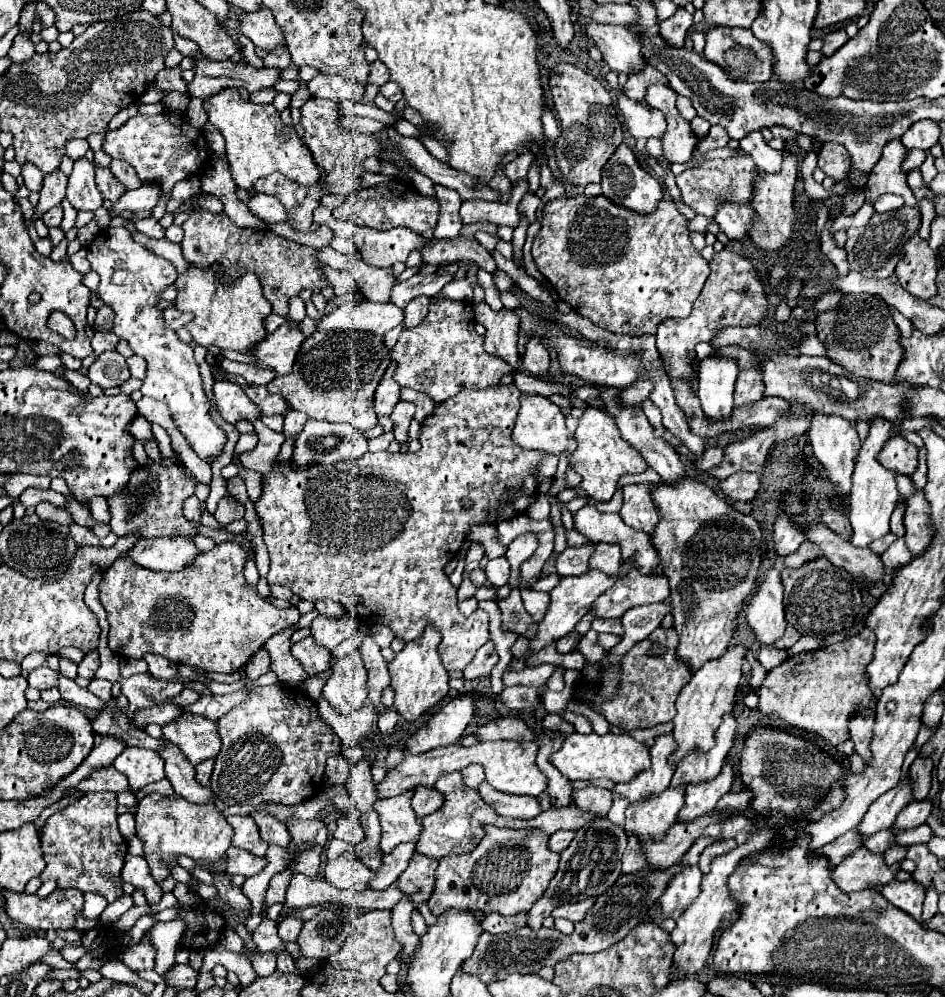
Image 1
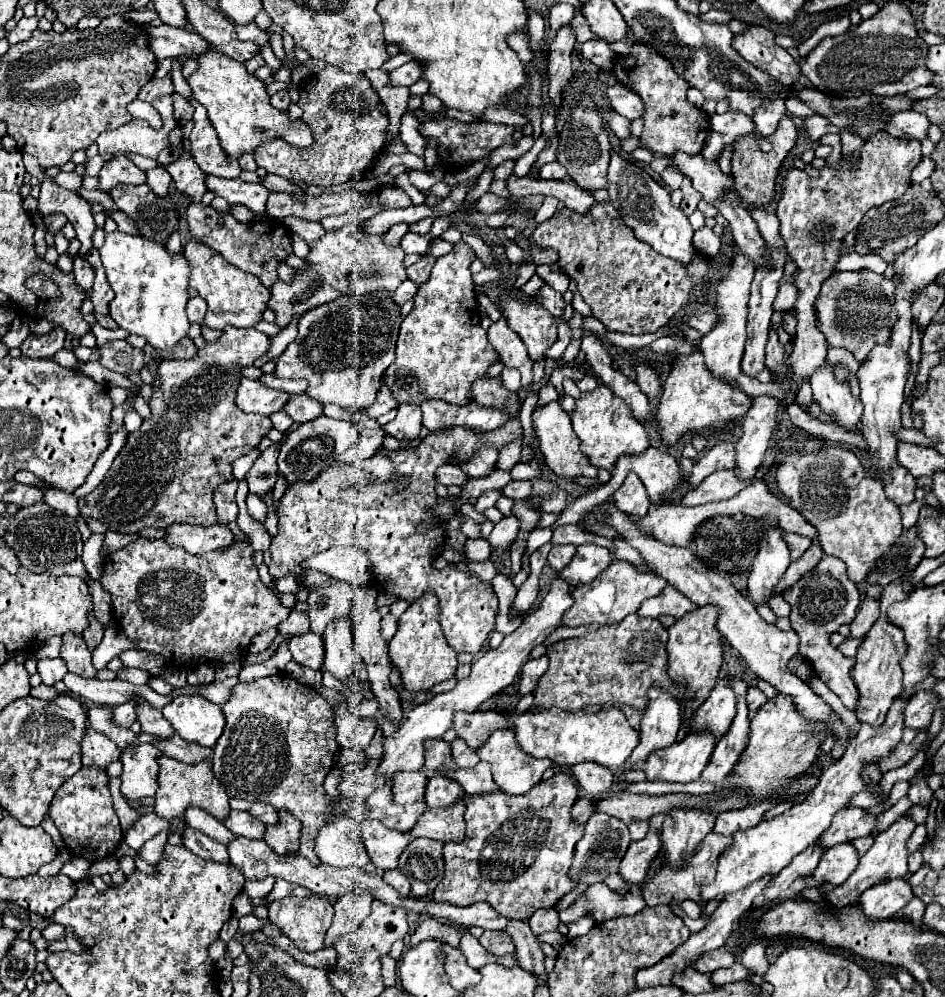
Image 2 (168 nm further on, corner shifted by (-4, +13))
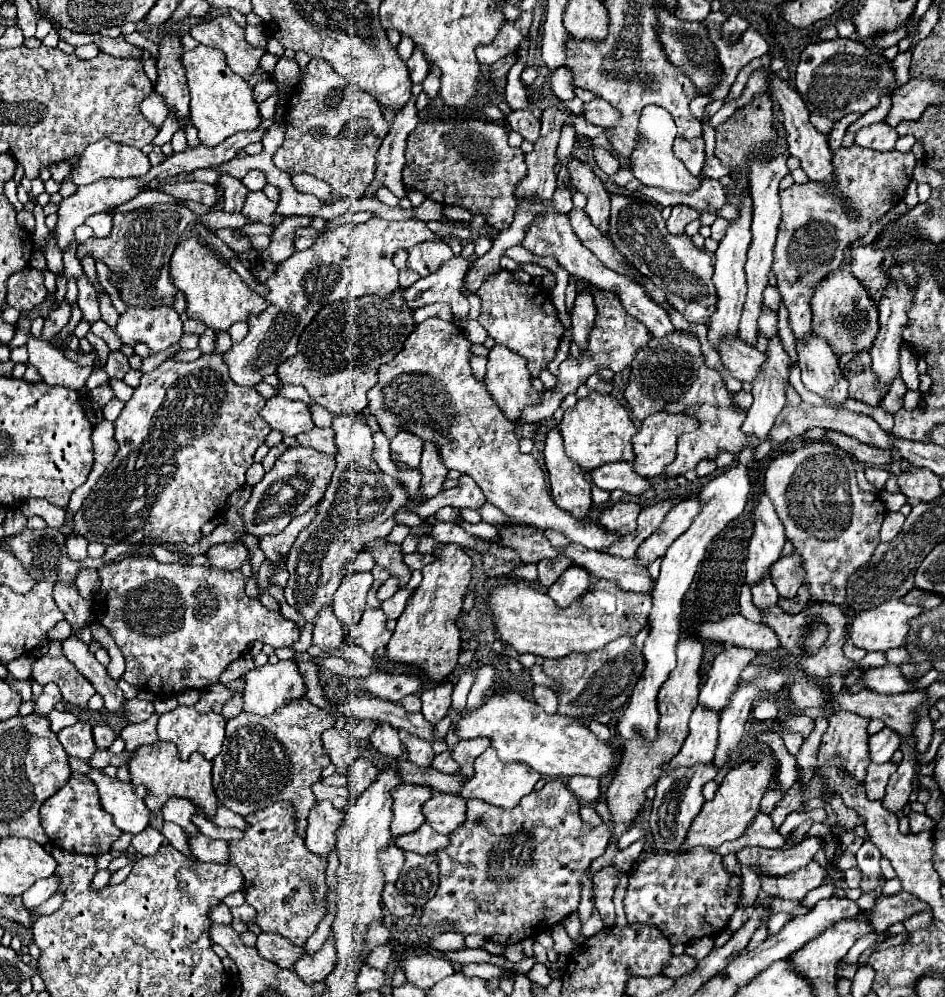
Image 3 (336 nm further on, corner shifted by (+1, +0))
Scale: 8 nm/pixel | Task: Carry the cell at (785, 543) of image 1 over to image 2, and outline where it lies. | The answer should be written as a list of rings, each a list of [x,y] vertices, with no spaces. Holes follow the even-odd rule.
[[[782,531],[782,537],[784,537],[784,541],[788,543],[788,547],[792,551],[792,561],[796,561],[812,545],[812,541],[808,537],[802,537],[802,535],[794,535],[794,533]]]

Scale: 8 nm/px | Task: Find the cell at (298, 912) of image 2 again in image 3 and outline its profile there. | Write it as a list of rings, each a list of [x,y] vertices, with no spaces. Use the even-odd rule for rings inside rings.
[[[259,934],[255,948],[261,958],[271,960],[279,968],[291,968],[293,962],[303,956],[303,946],[293,946],[287,938],[281,938],[279,934]]]

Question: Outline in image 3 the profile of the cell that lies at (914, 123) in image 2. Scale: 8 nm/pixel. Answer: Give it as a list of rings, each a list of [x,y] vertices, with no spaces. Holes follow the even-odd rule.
[[[877,122],[877,124],[871,124],[871,126],[857,130],[853,142],[857,146],[871,148],[871,150],[877,150],[877,152],[889,152],[889,150],[895,148],[897,130],[891,128],[891,126],[885,126],[885,122]]]

